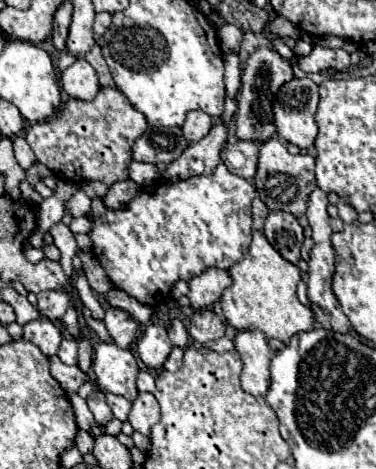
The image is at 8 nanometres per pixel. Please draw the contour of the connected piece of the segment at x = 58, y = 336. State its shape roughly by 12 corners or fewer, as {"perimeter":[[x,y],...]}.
{"perimeter":[[38,317],[24,325],[24,337],[46,355],[56,355],[62,329]]}

